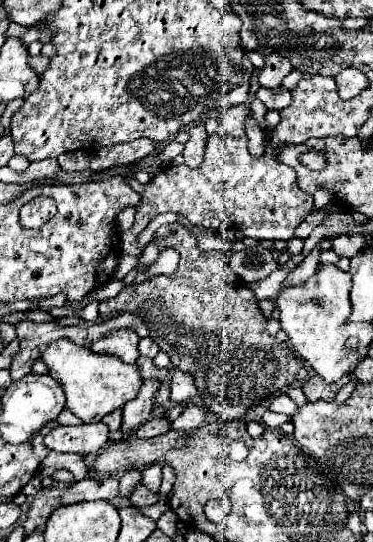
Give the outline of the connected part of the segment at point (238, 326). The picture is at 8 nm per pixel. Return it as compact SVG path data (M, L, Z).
M182 224L160 226L154 232L154 240L158 250L174 248L180 254L176 272L170 276L154 276L140 286L124 288L118 298L100 302L100 314L104 320L110 320L122 312L140 316L148 326L148 336L160 346L160 350L170 356L172 366L190 372L196 378L198 398L210 414L218 414L222 420L238 420L248 410L268 400L272 394L282 392L308 376L304 362L296 356L292 346L288 346L288 342L278 342L276 338L266 334L266 318L260 312L258 300L232 272L228 252L200 250L194 234Z

